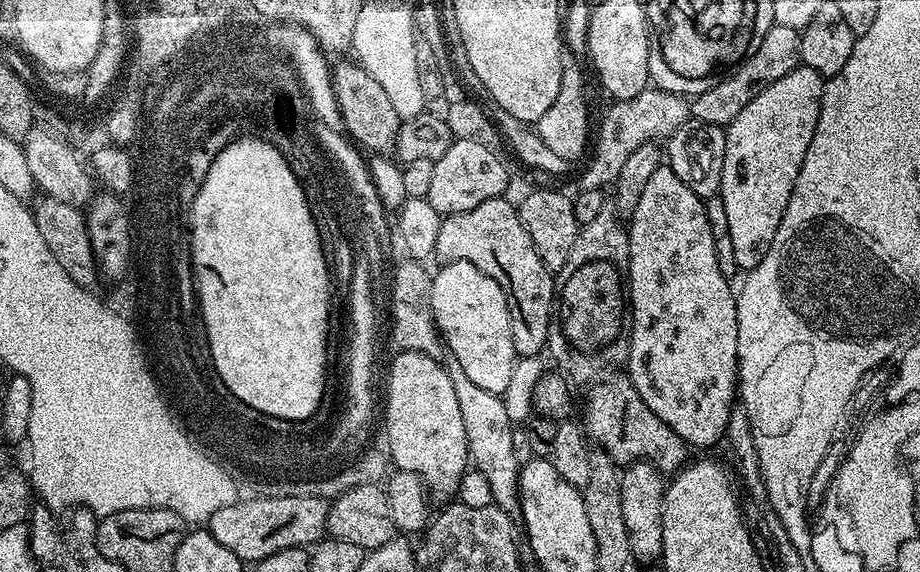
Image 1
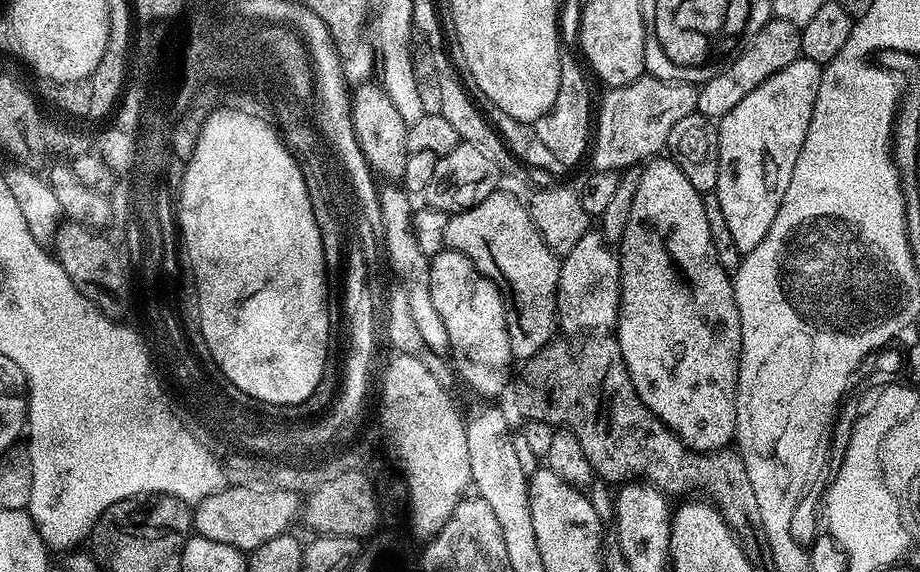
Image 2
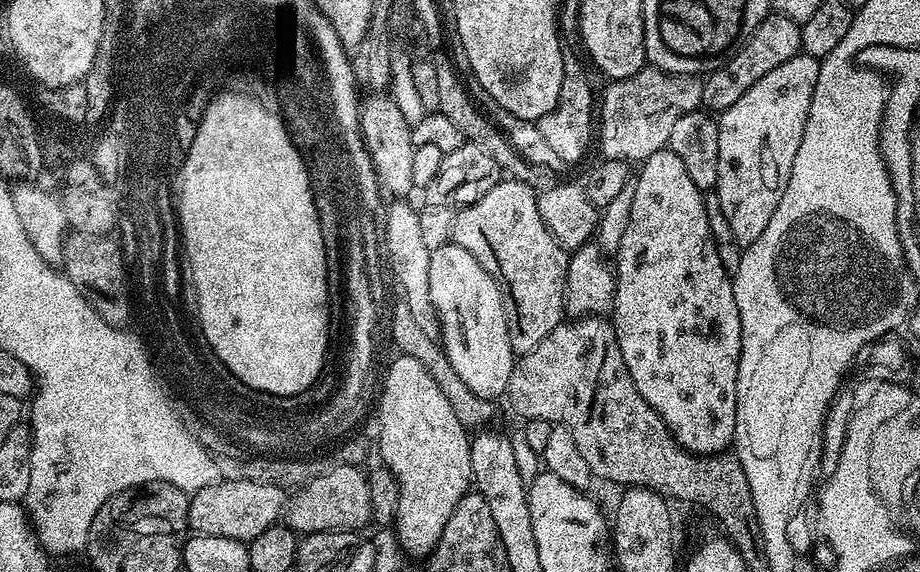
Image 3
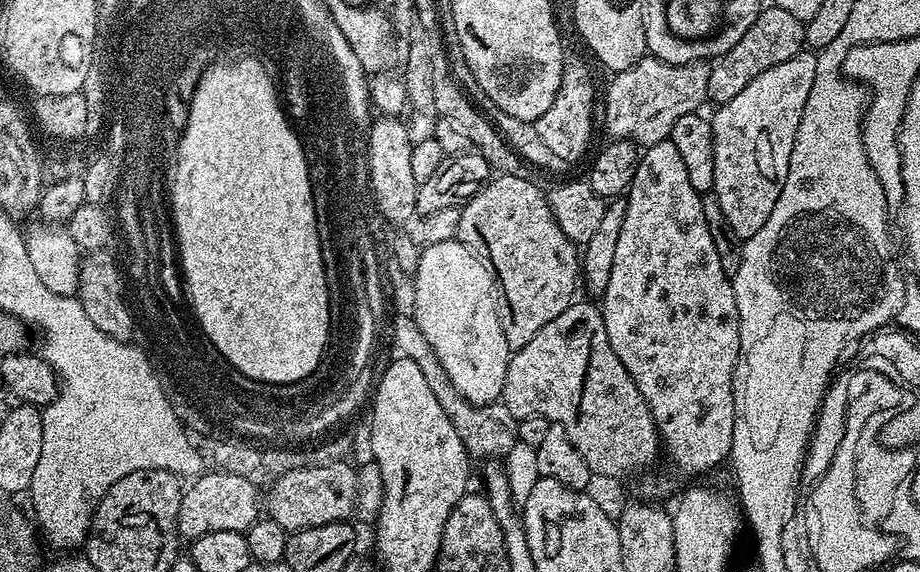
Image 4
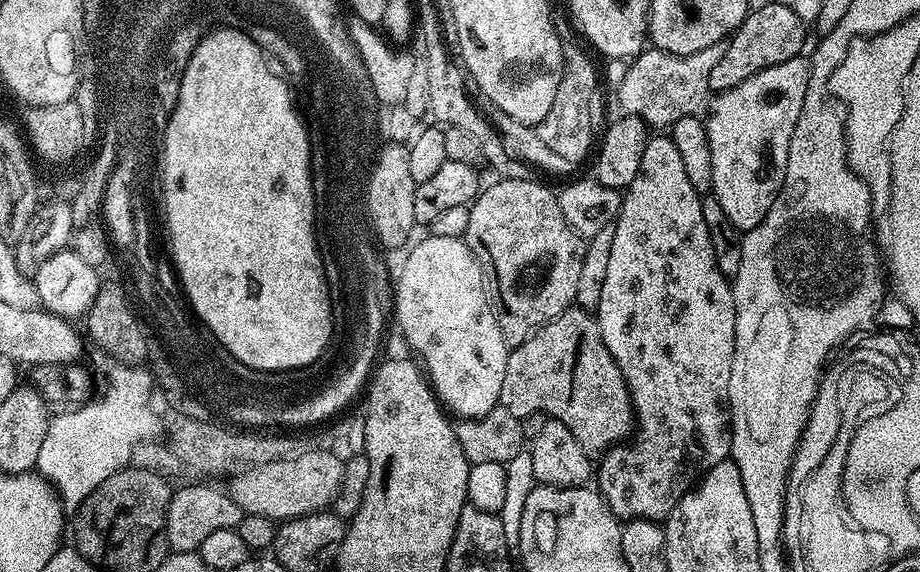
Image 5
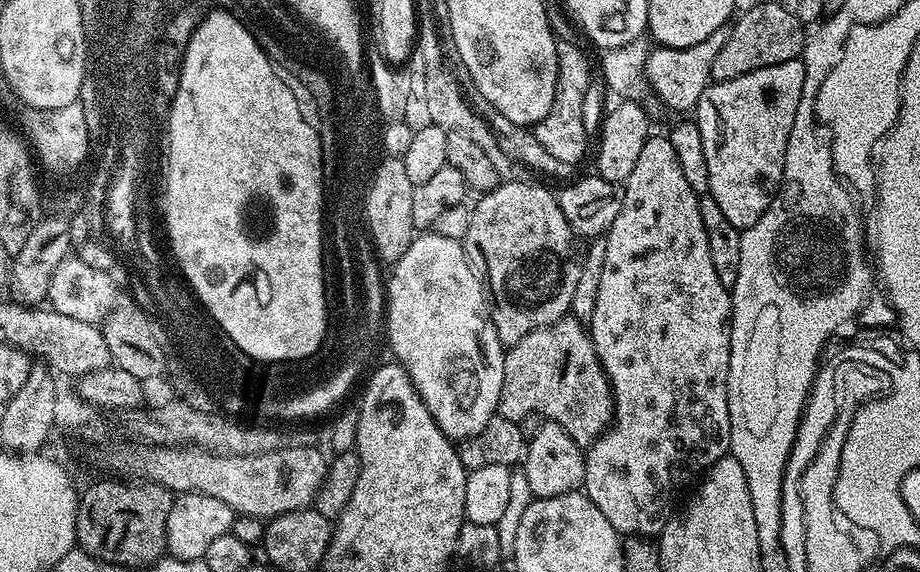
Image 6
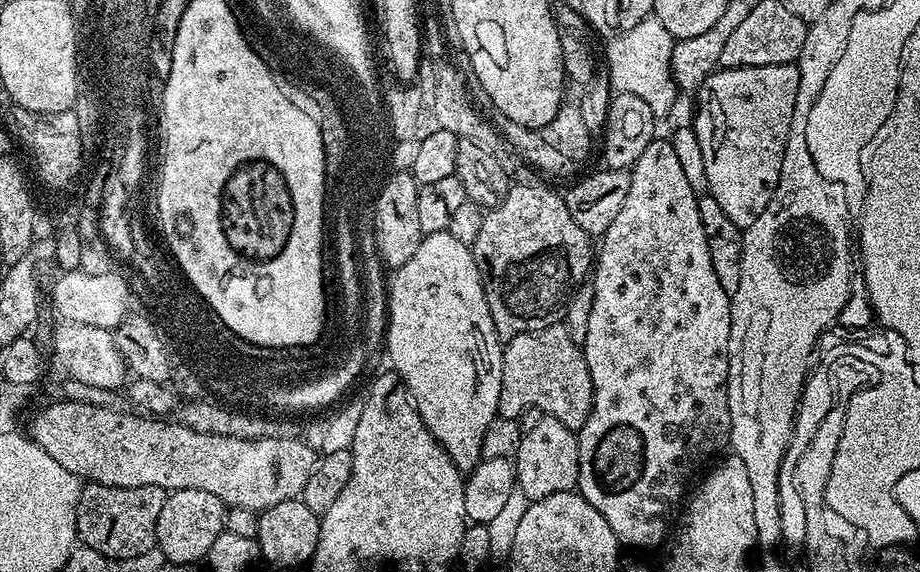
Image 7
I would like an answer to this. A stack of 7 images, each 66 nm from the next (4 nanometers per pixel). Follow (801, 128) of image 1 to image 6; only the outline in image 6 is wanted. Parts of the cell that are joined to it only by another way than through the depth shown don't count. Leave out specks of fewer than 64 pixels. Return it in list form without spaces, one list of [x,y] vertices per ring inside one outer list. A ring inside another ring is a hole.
[[[797,58],[742,74],[738,78],[730,78],[726,82],[709,83],[696,104],[694,119],[702,134],[702,146],[706,149],[706,170],[710,170],[708,195],[714,198],[714,202],[718,202],[722,214],[726,214],[726,218],[730,218],[736,228],[752,228],[762,218],[762,214],[766,214],[781,191],[788,139],[794,136],[794,113],[800,109],[801,100],[805,99],[804,84],[808,83],[804,61]]]

